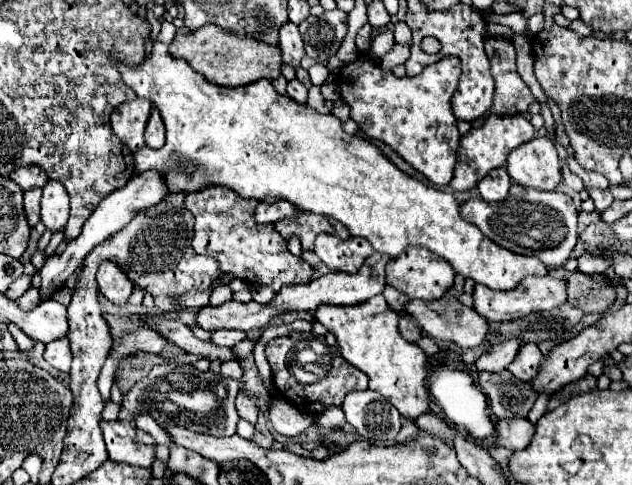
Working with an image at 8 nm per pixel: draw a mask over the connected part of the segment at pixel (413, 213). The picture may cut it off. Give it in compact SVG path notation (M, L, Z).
M155 41L153 43L153 51L145 57L145 61L137 67L129 67L127 63L117 63L117 69L123 77L123 81L137 93L137 97L141 99L147 99L151 101L159 111L161 111L161 117L163 117L163 123L165 123L165 129L167 129L167 141L161 149L149 149L149 147L143 147L139 149L133 157L135 157L135 167L137 171L157 171L161 173L161 177L167 181L167 193L197 193L197 189L205 189L205 185L225 185L233 191L237 191L241 197L247 197L247 199L257 199L257 201L265 201L265 203L273 203L277 199L287 199L291 201L293 205L301 207L301 209L307 209L307 211L313 211L317 215L327 215L327 217L333 217L337 221L341 221L351 235L355 237L365 237L375 251L379 253L387 253L391 257L397 257L407 245L417 245L417 247L427 247L429 251L437 253L441 259L449 261L449 265L453 267L455 273L463 275L463 277L469 277L473 279L475 283L483 283L487 285L489 289L515 289L525 277L529 275L549 275L549 269L545 269L545 265L541 265L541 261L537 261L535 257L521 257L513 251L507 251L505 247L499 247L497 243L489 241L479 229L477 225L473 223L465 223L459 215L459 207L461 203L447 191L439 191L439 189L433 189L433 187L427 187L425 183L421 183L419 179L415 177L409 177L407 173L403 173L399 167L395 167L395 163L375 145L371 143L369 139L363 139L363 137L357 137L357 135L349 135L343 131L341 127L341 121L339 117L335 117L333 113L317 113L315 109L311 109L309 105L301 105L297 101L293 101L291 97L287 95L279 95L275 93L273 85L269 81L257 81L253 85L241 85L241 87L219 87L219 85L213 85L209 81L205 81L205 77L201 77L201 73L195 73L193 67L183 61L183 59L175 59L173 55L169 55L169 49L165 43L161 41Z

